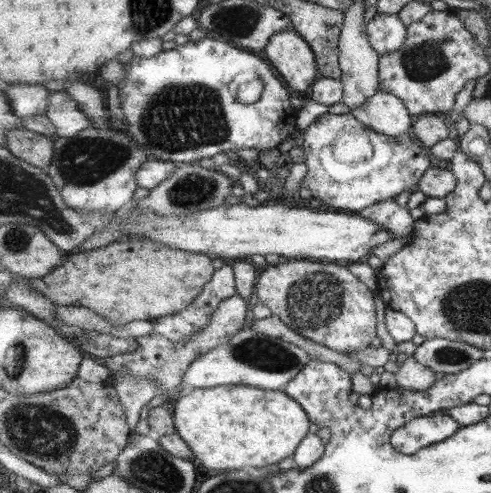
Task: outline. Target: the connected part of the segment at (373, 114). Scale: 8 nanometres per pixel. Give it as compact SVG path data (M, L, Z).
M381 88L369 99L369 102L351 112L365 126L391 137L408 133L411 124L414 124L413 116L403 99Z

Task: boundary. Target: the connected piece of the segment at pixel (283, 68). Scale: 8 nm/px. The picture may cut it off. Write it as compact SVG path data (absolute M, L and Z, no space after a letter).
M294 28L275 33L266 46L265 57L297 95L309 90L321 76L310 43Z

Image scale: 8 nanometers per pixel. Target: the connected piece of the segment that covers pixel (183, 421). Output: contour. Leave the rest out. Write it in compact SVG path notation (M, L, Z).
M227 385L213 388L190 389L175 402L174 424L178 433L193 449L196 459L211 470L235 468L241 470L245 466L277 466L284 458L294 457L303 440L311 432L309 414L303 406L287 395L286 392L265 390L255 386Z

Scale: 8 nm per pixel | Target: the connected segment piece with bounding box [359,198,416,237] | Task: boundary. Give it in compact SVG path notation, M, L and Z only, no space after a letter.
M393 198L363 209L359 215L379 223L397 237L407 237L415 230L416 220L411 216L409 208L399 206Z

